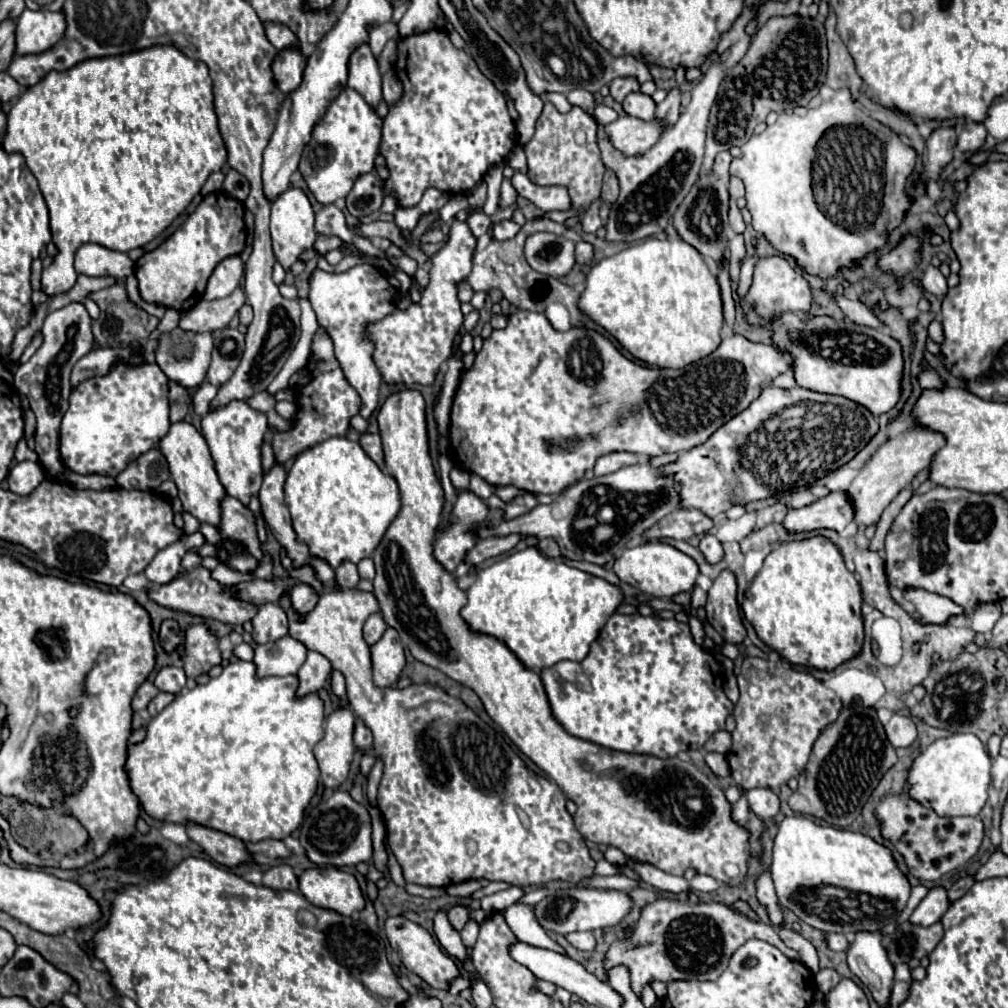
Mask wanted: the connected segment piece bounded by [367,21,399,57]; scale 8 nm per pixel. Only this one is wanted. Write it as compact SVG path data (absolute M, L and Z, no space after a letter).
M389 21L389 23L377 25L377 27L367 27L367 33L369 33L369 47L371 47L373 55L377 57L381 53L381 49L387 45L387 41L395 39L399 35L399 27L393 21Z

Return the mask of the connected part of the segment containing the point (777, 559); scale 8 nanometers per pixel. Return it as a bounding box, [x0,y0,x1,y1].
[743,537,863,671]

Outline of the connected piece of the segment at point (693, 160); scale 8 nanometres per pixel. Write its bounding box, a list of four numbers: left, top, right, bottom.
[597,53,729,241]

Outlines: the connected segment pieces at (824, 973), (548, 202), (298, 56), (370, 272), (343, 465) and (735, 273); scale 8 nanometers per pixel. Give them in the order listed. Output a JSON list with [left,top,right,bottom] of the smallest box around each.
[[815,969,841,1006],[511,173,571,211],[271,45,309,95],[309,265,397,417],[285,437,401,569],[729,234,745,293]]

